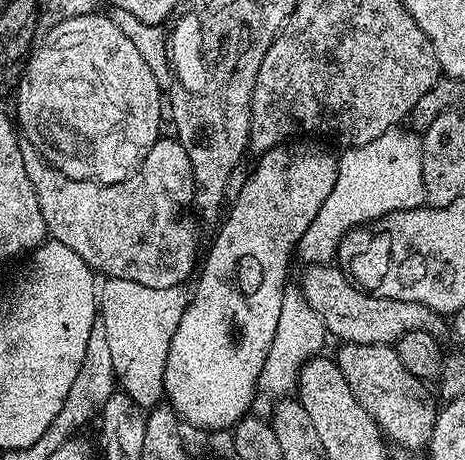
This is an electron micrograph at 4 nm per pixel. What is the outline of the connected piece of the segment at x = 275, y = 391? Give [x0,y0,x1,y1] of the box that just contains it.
[254,289,326,415]

